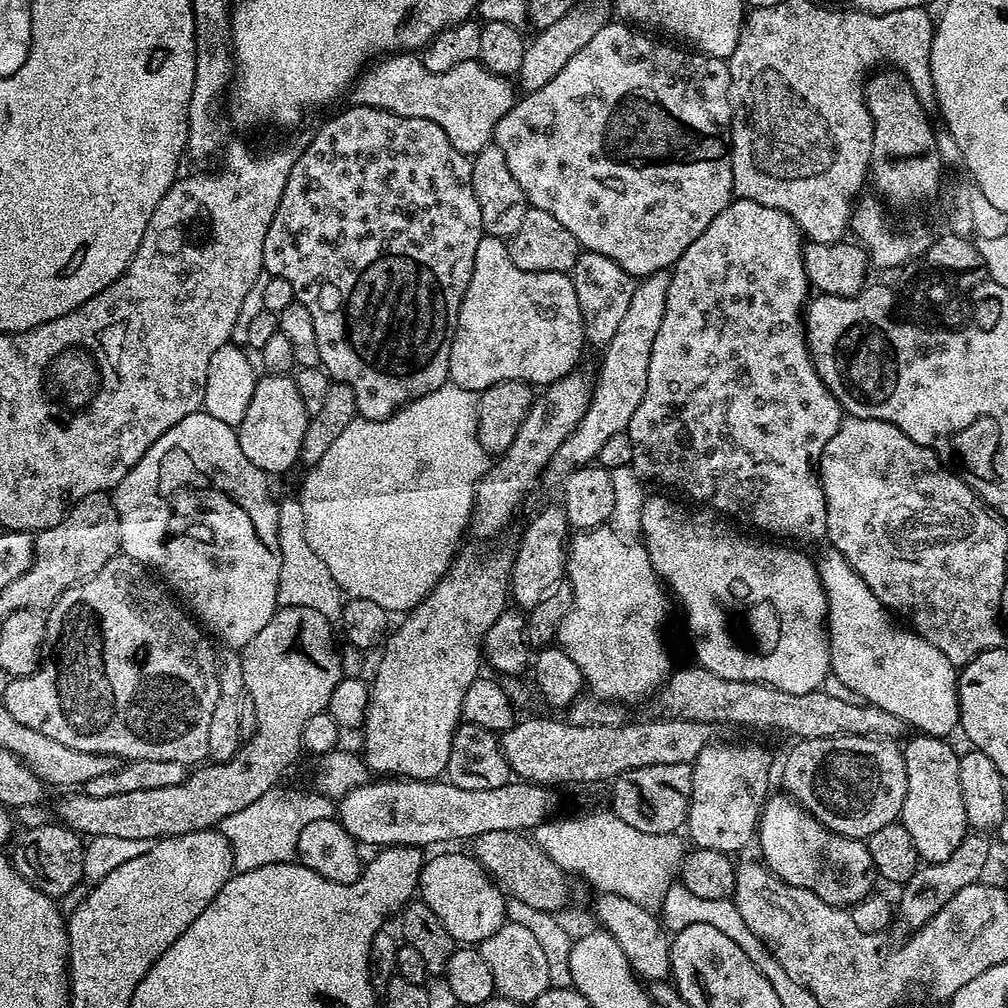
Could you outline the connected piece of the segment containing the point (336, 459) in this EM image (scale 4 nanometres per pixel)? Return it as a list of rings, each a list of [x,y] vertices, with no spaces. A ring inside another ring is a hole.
[[[446,383],[438,390],[410,402],[405,408],[400,408],[385,420],[366,420],[357,418],[342,430],[341,436],[326,450],[322,462],[311,465],[304,478],[304,485],[300,488],[298,499],[302,506],[302,519],[306,522],[306,542],[310,542],[314,554],[326,562],[326,570],[338,582],[340,591],[345,597],[366,602],[378,602],[390,614],[407,614],[417,608],[423,600],[438,586],[438,582],[448,573],[448,567],[461,551],[460,543],[464,540],[464,532],[469,531],[472,523],[472,507],[476,501],[476,485],[488,472],[490,454],[478,442],[478,396],[470,390],[462,390],[462,386]]]

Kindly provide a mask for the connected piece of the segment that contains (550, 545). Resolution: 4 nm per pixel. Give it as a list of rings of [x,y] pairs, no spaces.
[[[563,507],[544,508],[524,528],[524,537],[516,548],[516,557],[510,560],[510,600],[517,609],[529,610],[538,606],[556,589],[556,584],[566,576],[566,549],[570,543],[570,525]]]

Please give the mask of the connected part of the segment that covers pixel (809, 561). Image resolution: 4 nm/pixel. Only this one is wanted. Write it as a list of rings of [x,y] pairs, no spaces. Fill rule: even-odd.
[[[649,495],[647,499],[644,501],[644,505],[642,506],[642,522],[640,523],[640,536],[642,537],[642,543],[644,549],[648,551],[648,557],[650,558],[650,562],[654,566],[654,570],[656,571],[657,576],[660,577],[661,581],[670,589],[671,595],[675,597],[677,596],[680,599],[680,604],[684,607],[684,620],[688,623],[688,632],[692,635],[692,652],[696,655],[695,663],[699,665],[699,667],[705,668],[706,670],[710,670],[710,674],[718,674],[718,678],[726,678],[727,680],[733,680],[734,682],[752,682],[754,684],[768,684],[772,688],[777,688],[778,690],[786,690],[786,694],[810,694],[811,692],[817,691],[821,687],[820,684],[824,679],[829,679],[830,669],[832,663],[830,662],[830,650],[828,649],[828,633],[826,631],[826,621],[828,618],[828,603],[826,602],[826,594],[822,590],[820,575],[816,570],[816,560],[813,557],[808,557],[806,553],[799,552],[799,547],[789,546],[784,542],[769,542],[764,538],[756,538],[760,540],[751,540],[748,536],[743,536],[740,532],[735,532],[734,529],[731,528],[733,525],[729,523],[727,519],[718,518],[717,513],[711,510],[700,510],[704,512],[691,512],[688,508],[683,508],[680,504],[675,504],[672,500],[667,500],[664,496],[652,496]]]

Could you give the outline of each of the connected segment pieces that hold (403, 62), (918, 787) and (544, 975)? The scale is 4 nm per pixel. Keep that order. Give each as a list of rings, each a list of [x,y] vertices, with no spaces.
[[[388,54],[383,58],[377,59],[375,62],[369,63],[365,67],[364,71],[360,73],[356,78],[354,87],[351,89],[350,96],[353,96],[353,101],[356,104],[361,104],[362,106],[370,106],[371,108],[377,108],[378,110],[386,110],[390,114],[398,114],[399,116],[405,116],[406,118],[426,118],[430,122],[434,122],[438,126],[442,126],[442,130],[446,134],[446,138],[450,138],[450,142],[454,146],[454,150],[464,153],[465,156],[471,158],[476,155],[477,152],[482,151],[485,146],[493,143],[496,127],[498,122],[505,114],[512,109],[513,104],[516,103],[518,99],[517,89],[514,87],[512,89],[513,81],[507,76],[496,76],[490,70],[483,68],[479,60],[471,60],[470,62],[462,62],[462,66],[454,66],[454,70],[451,74],[447,76],[436,76],[430,70],[426,70],[423,59],[416,54]]]
[[[923,734],[913,737],[913,740],[908,745],[905,743],[902,748],[906,762],[906,798],[902,802],[898,820],[906,826],[906,830],[910,830],[910,838],[914,838],[914,846],[925,865],[946,862],[970,832],[966,806],[962,806],[962,786],[958,786],[960,756],[947,744],[947,739]]]
[[[505,922],[478,947],[482,958],[486,958],[490,965],[490,974],[494,974],[497,997],[514,1002],[518,1006],[530,1006],[550,987],[546,958],[538,938],[534,938],[534,933],[526,930],[526,926]]]

